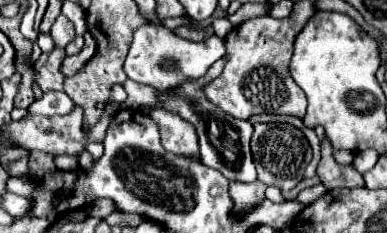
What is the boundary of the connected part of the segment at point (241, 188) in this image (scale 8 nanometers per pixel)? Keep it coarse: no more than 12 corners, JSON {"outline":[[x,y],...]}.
{"outline":[[231,181],[229,194],[235,212],[242,213],[265,197],[267,186]]}

